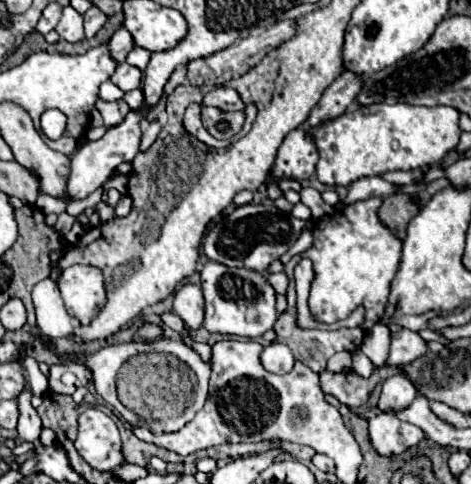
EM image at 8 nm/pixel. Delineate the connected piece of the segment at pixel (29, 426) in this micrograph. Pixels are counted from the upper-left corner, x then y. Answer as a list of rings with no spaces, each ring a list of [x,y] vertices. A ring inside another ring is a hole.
[[[27,386],[19,398],[17,398],[17,404],[19,404],[19,424],[17,424],[17,432],[19,432],[19,440],[23,442],[35,442],[41,434],[41,418],[37,414],[37,410],[31,406],[31,388]]]

